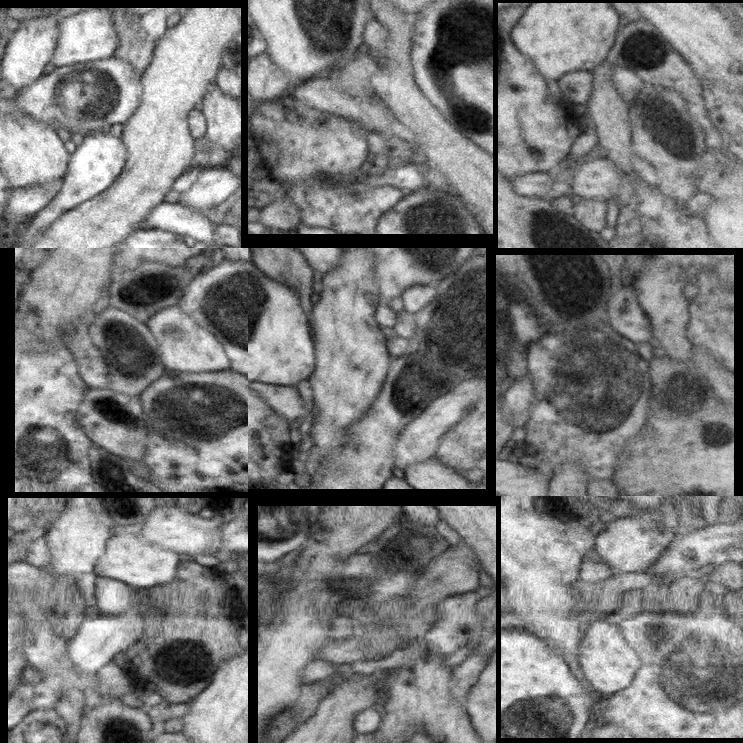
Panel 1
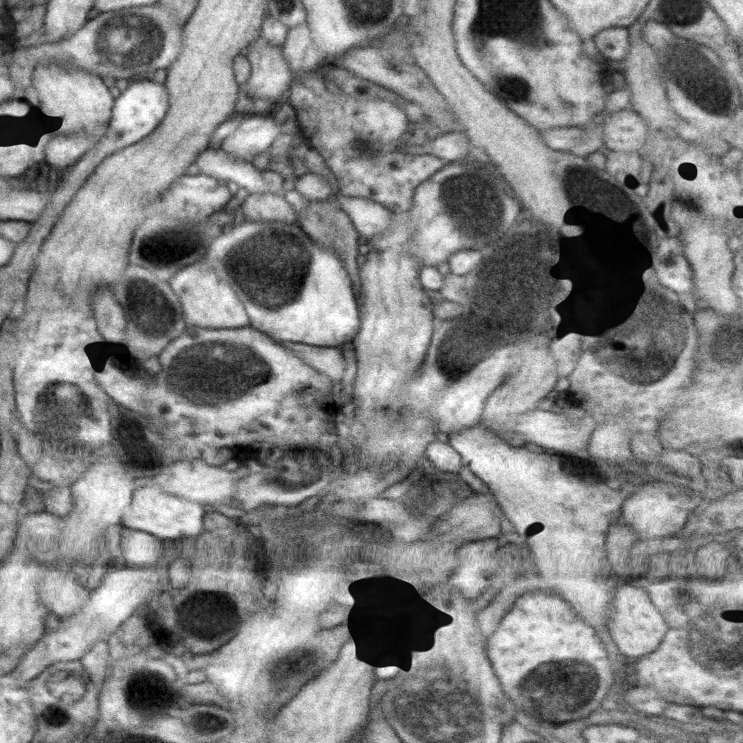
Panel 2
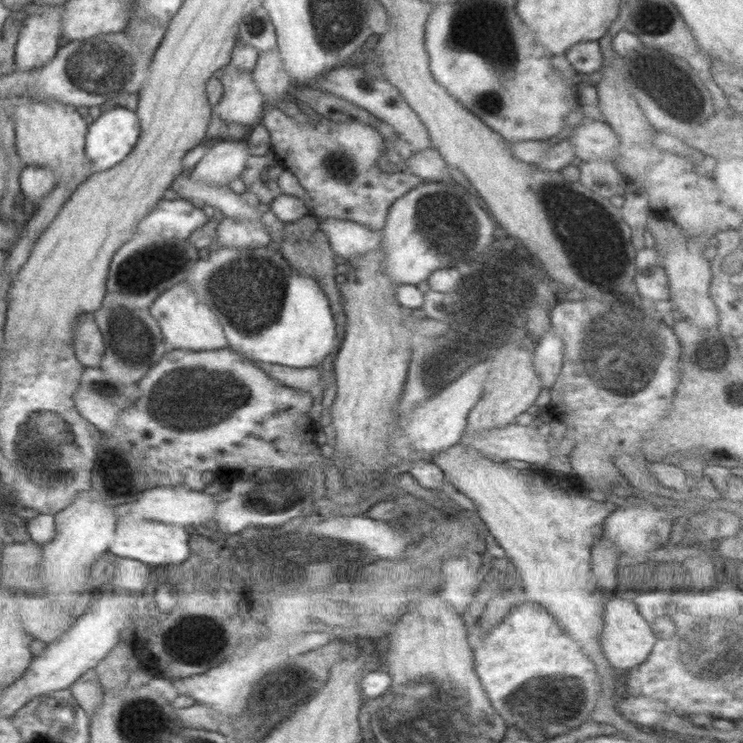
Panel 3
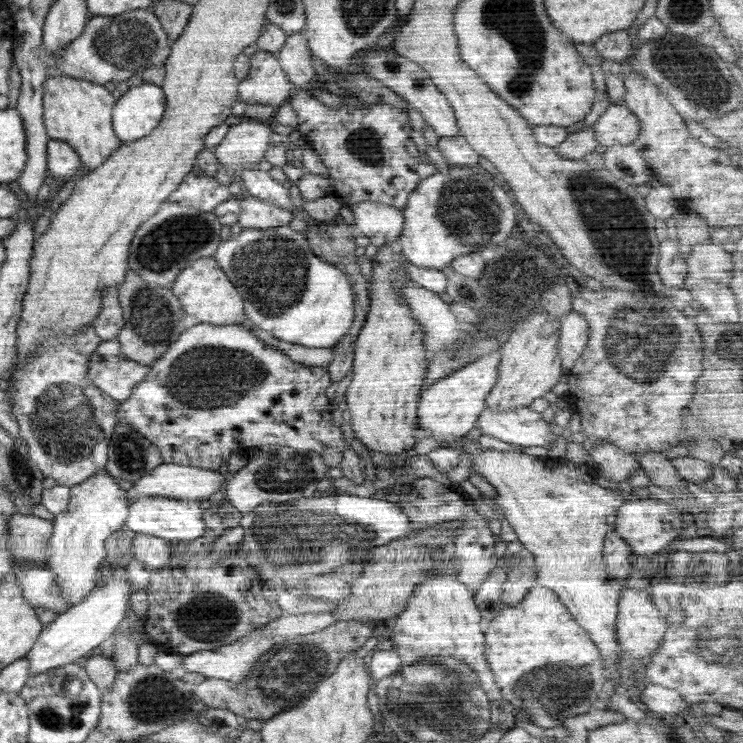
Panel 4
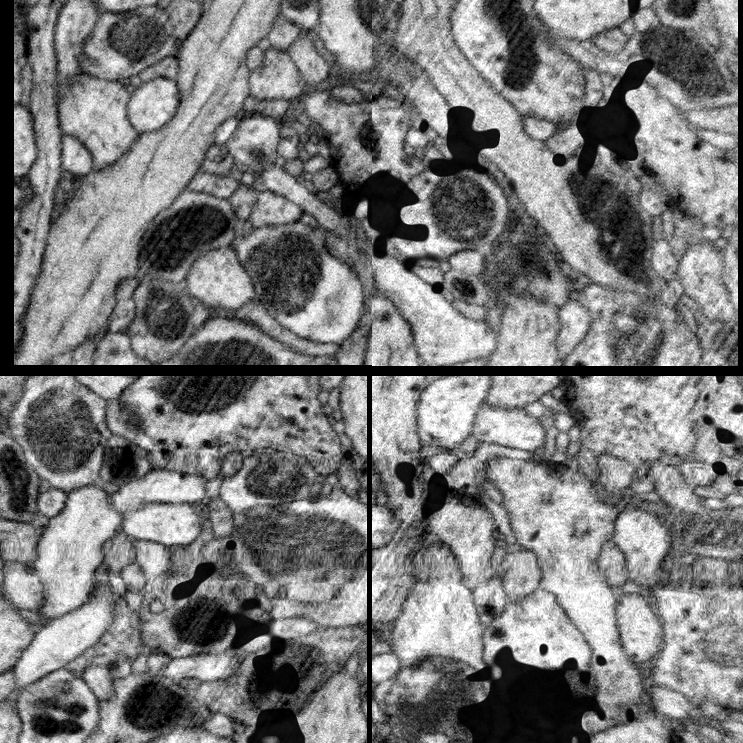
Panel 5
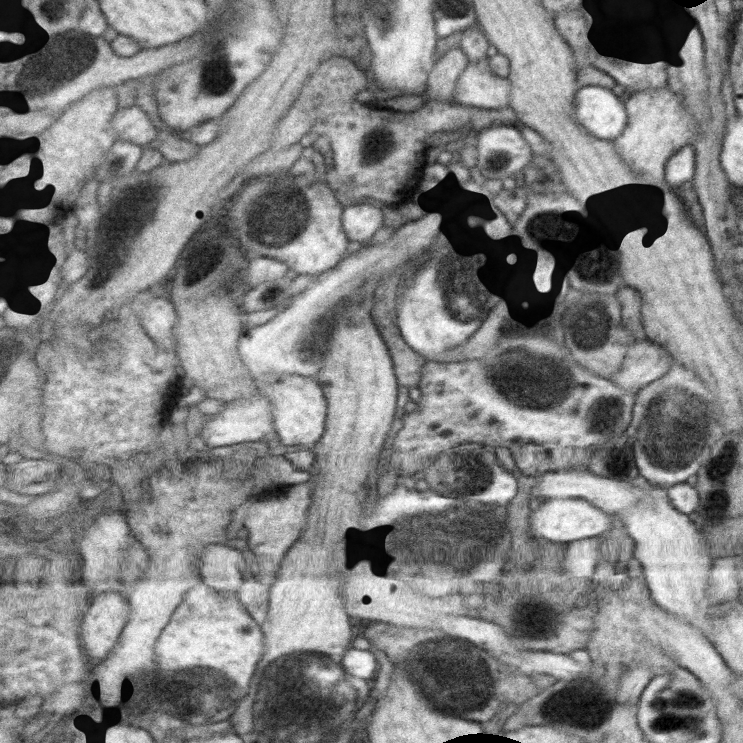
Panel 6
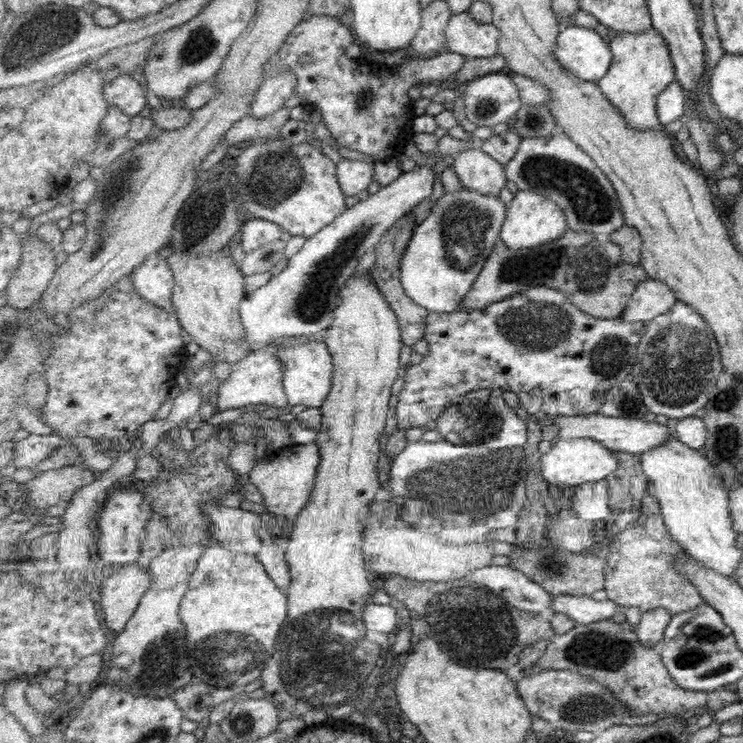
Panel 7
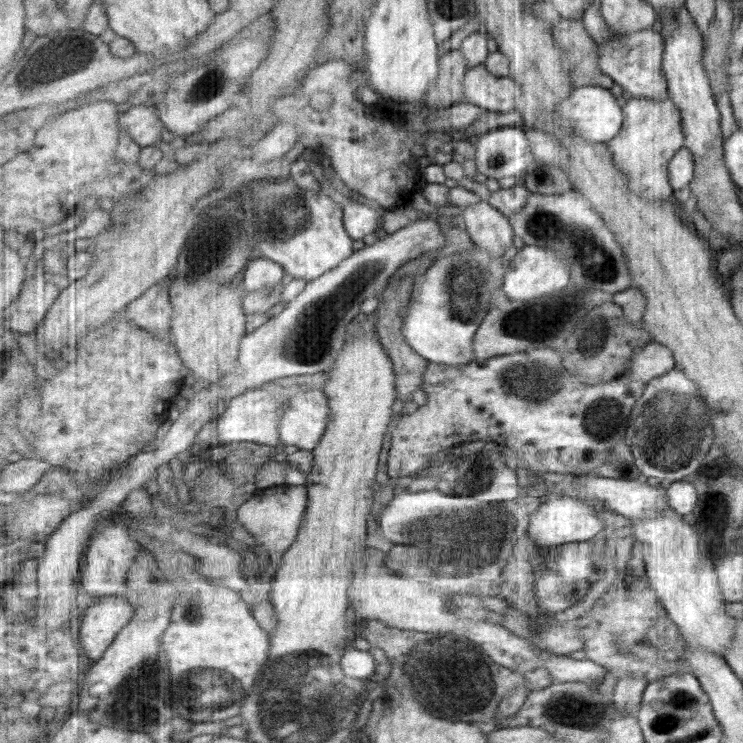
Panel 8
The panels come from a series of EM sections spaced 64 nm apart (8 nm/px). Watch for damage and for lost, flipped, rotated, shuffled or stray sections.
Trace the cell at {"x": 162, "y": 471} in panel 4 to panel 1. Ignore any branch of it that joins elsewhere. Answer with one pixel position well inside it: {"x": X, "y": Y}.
{"x": 171, "y": 527}

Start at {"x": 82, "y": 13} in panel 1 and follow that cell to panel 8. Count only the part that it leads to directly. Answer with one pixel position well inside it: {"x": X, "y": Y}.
{"x": 625, "y": 13}

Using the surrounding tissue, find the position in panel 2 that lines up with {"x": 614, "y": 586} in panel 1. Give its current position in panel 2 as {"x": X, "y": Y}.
{"x": 641, "y": 549}

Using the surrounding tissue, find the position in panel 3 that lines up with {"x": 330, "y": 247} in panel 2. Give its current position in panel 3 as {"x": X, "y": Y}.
{"x": 307, "y": 267}

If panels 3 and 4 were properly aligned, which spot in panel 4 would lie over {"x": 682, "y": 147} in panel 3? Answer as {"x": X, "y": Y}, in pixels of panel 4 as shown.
{"x": 708, "y": 137}

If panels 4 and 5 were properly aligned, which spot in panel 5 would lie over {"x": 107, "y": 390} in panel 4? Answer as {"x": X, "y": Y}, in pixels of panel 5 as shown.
{"x": 102, "y": 394}

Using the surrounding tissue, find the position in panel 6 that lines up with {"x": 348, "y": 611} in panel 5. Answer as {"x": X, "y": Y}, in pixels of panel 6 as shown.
{"x": 389, "y": 607}

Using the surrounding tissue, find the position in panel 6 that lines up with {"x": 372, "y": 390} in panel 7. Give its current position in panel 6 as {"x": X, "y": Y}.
{"x": 365, "y": 435}

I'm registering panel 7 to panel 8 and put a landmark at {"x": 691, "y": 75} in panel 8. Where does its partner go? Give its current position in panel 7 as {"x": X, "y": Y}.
{"x": 675, "y": 10}

